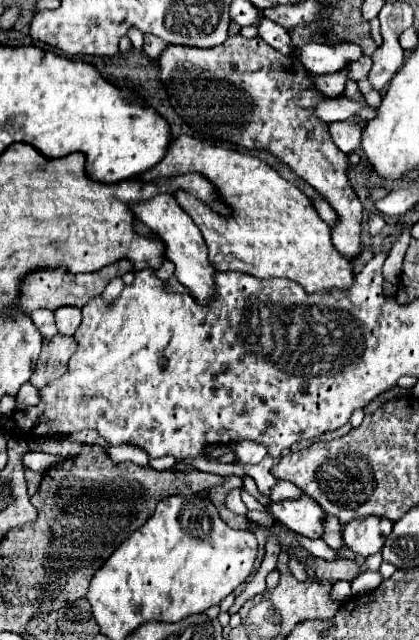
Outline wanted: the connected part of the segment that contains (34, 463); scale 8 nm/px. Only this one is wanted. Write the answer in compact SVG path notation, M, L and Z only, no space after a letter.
M28 451L24 455L24 465L32 471L40 471L44 473L46 469L50 469L50 465L58 465L58 461L66 461L66 457L62 455L50 455L50 453L34 453Z

